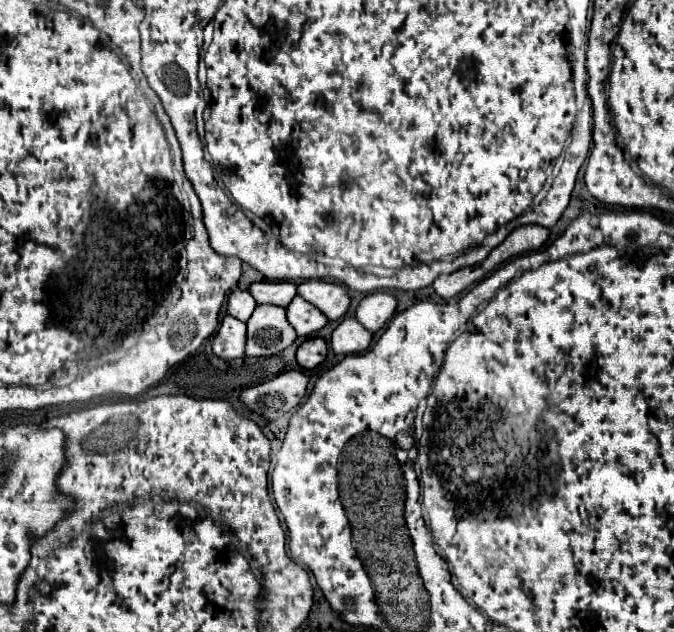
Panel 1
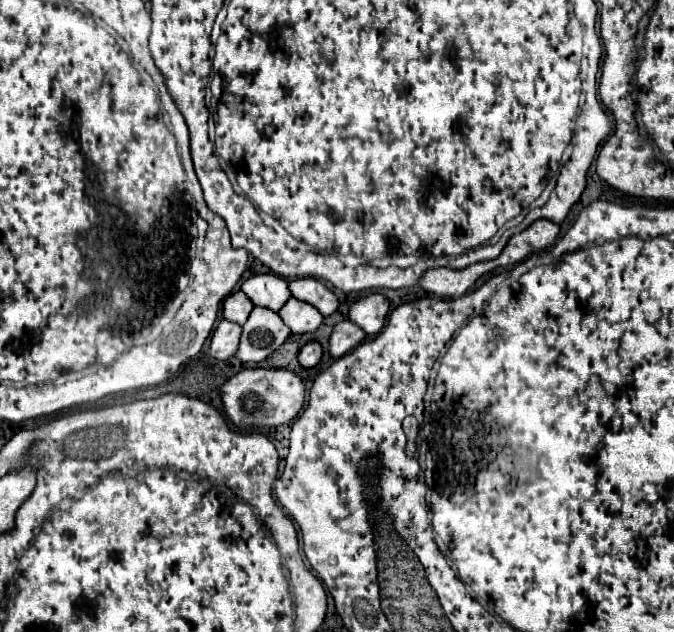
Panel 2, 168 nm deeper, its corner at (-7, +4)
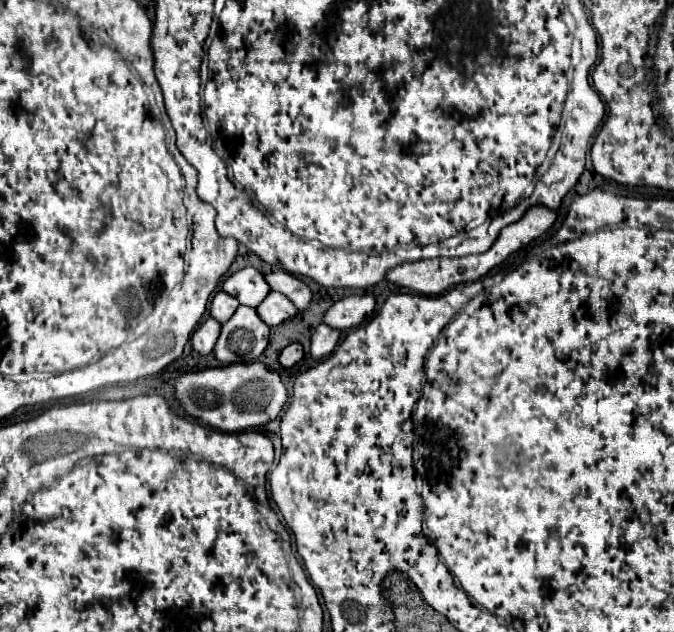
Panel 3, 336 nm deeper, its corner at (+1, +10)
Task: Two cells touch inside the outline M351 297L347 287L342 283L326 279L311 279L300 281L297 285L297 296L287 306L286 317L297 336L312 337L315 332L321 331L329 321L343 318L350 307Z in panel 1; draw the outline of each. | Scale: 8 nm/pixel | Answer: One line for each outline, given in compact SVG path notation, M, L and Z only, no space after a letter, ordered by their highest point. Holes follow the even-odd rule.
M332 280L300 281L297 285L297 295L321 310L329 321L343 318L351 304L347 287Z
M298 295L286 308L288 322L295 329L297 336L301 336L301 338L312 337L315 332L321 331L329 322L321 310Z

